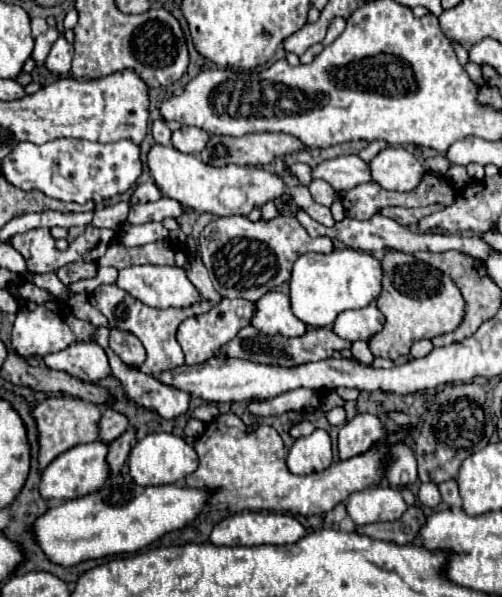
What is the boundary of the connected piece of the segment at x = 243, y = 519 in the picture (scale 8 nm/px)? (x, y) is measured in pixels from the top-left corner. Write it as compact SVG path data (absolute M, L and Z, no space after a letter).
M235 513L219 521L211 533L213 545L287 545L305 537L305 527L289 513Z

